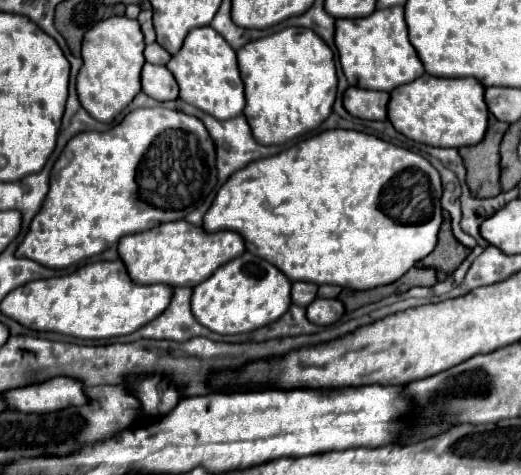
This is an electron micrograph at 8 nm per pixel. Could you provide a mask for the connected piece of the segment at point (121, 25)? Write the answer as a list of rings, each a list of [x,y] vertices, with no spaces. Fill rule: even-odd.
[[[111,16],[89,28],[81,42],[83,66],[77,74],[77,96],[81,106],[99,122],[111,122],[141,92],[143,34],[137,20],[127,16]]]

